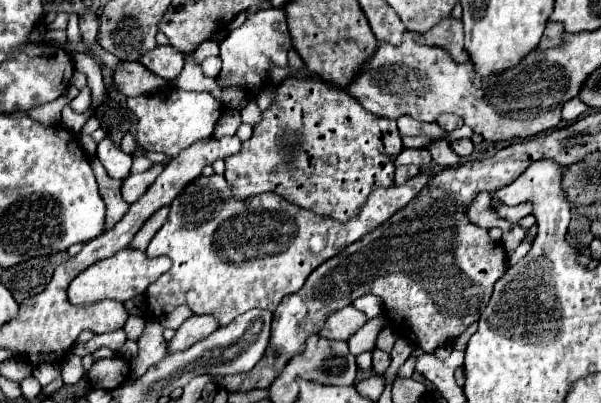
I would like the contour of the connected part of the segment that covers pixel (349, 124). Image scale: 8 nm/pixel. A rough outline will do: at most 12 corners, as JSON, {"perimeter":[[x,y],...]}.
{"perimeter":[[286,78],[226,158],[236,200],[336,220],[394,184],[396,120]]}

